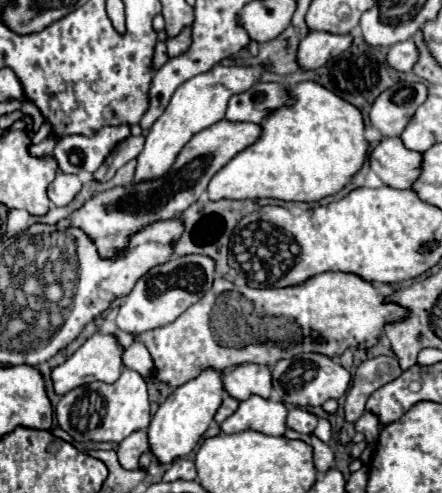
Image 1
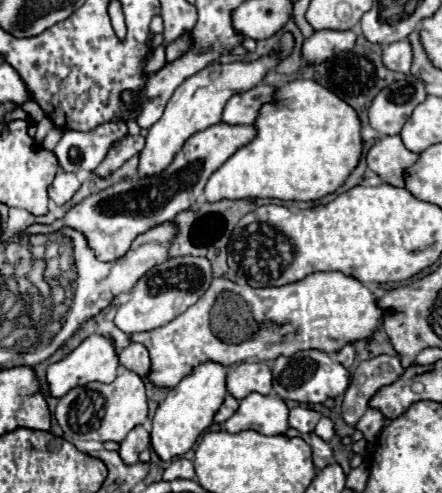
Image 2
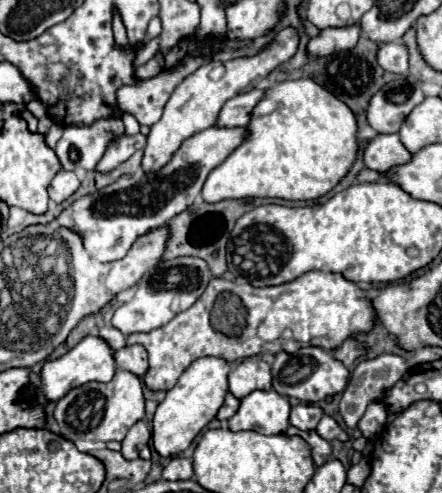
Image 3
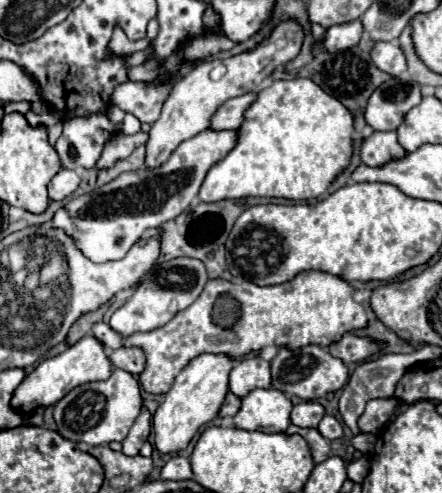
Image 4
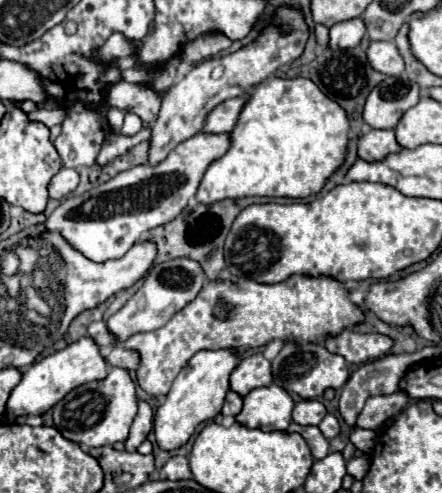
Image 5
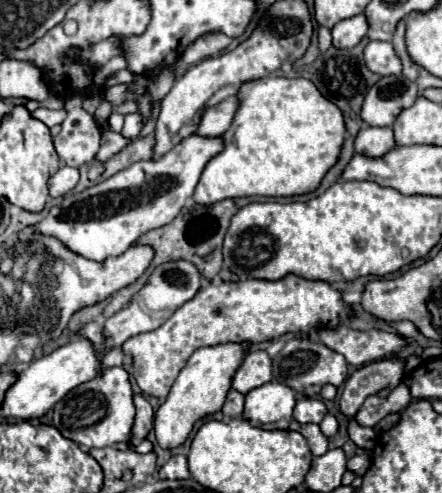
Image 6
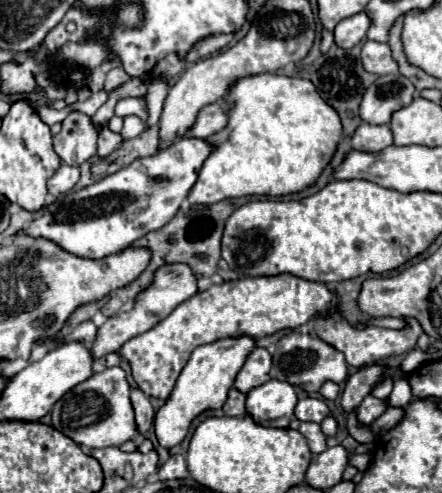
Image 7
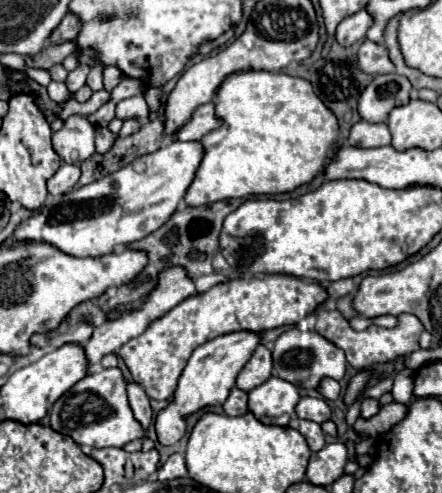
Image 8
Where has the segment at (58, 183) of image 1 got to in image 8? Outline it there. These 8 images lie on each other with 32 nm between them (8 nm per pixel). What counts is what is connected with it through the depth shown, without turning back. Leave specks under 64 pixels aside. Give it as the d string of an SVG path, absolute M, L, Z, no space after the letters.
M62 164L58 168L58 172L48 180L48 192L54 194L54 196L66 194L70 188L74 188L78 178L80 178L80 166Z

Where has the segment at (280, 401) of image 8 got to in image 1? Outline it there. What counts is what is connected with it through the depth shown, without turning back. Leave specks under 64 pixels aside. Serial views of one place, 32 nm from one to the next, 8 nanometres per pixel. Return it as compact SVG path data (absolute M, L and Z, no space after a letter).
M250 396L240 402L238 410L220 424L220 430L224 434L256 430L270 436L282 436L286 432L286 408L282 402Z

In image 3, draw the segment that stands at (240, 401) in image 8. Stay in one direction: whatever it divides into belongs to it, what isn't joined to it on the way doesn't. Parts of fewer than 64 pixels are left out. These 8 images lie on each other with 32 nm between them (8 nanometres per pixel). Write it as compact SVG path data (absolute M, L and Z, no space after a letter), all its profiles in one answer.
M230 392L226 394L226 400L224 400L224 404L222 404L222 408L218 410L218 420L228 420L228 418L232 418L234 414L236 414L236 410L238 410L238 406L240 406L240 400L238 398L234 398Z

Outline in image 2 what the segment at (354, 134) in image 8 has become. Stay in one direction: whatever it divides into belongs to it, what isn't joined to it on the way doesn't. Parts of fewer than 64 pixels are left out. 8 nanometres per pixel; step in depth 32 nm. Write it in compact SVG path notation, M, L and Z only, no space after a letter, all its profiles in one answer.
M400 136L380 138L366 154L368 168L376 172L386 184L398 186L398 188L406 186L404 172L408 172L408 168L412 168L416 160L418 160L418 154L404 148Z

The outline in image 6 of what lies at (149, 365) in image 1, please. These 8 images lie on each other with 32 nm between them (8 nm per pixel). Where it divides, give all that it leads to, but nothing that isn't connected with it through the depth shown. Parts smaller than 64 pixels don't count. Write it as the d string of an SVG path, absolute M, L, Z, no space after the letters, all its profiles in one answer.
M112 348L106 356L102 356L102 364L104 366L124 366L126 354L122 348Z

